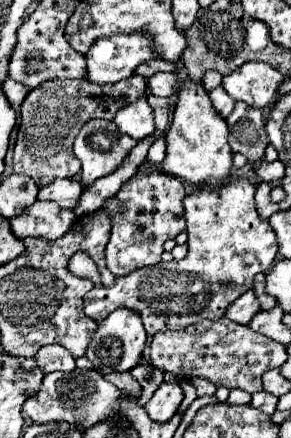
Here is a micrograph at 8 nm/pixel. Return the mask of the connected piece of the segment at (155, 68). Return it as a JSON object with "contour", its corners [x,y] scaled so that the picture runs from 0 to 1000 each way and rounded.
{"contour":[[[557,132],[509,137],[509,142],[495,142],[467,155],[467,164],[495,178],[515,178],[522,169],[543,169],[543,164],[605,164],[605,160],[612,160],[612,151],[598,142],[577,142],[577,137],[557,137]]]}

